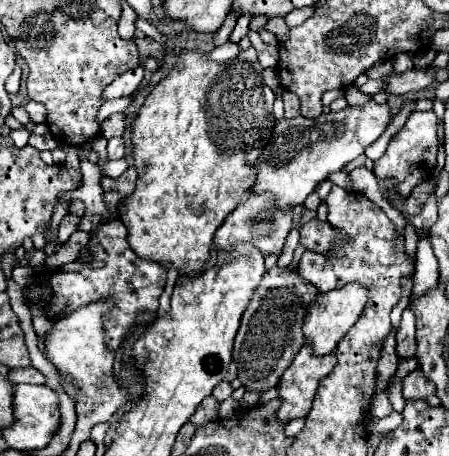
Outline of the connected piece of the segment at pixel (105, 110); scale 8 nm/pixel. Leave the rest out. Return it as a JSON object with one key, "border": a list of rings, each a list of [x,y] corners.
{"border":[[[130,97],[108,100],[102,104],[97,114],[97,120],[101,124],[106,118],[114,113],[124,112],[131,102]]]}

